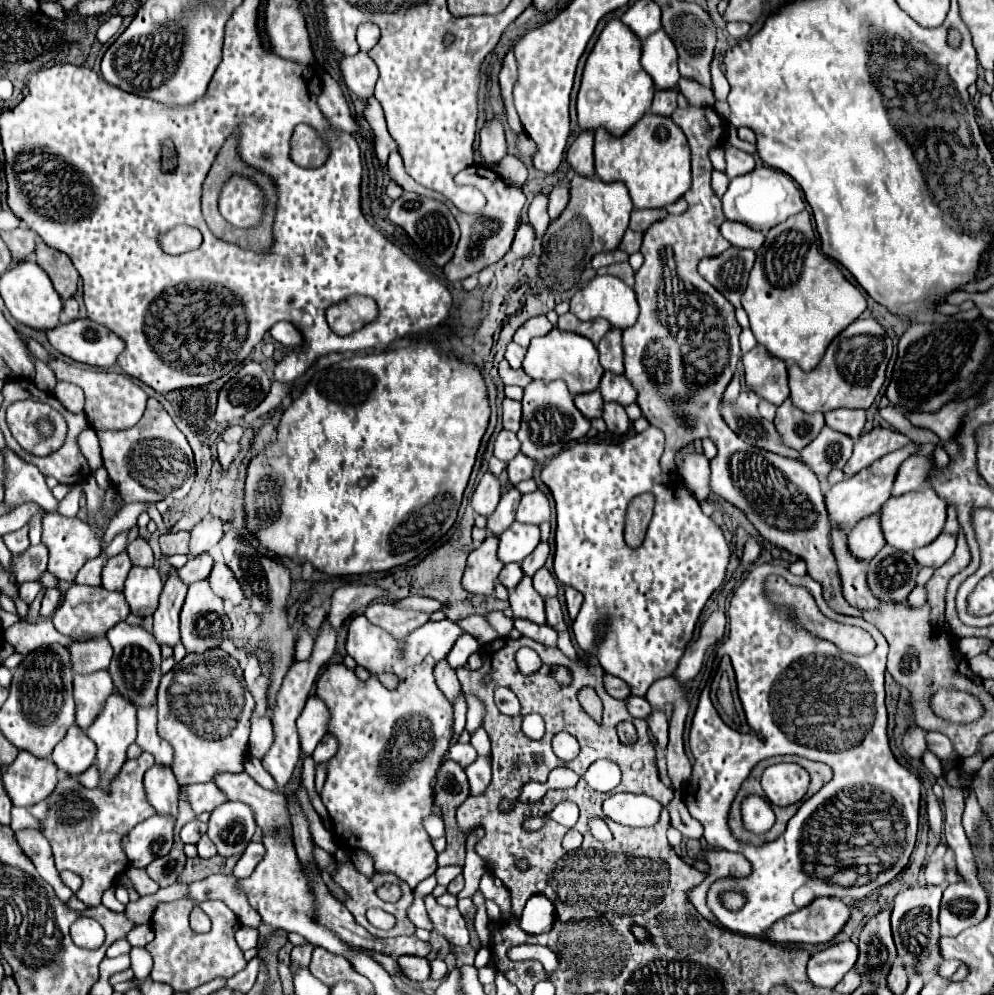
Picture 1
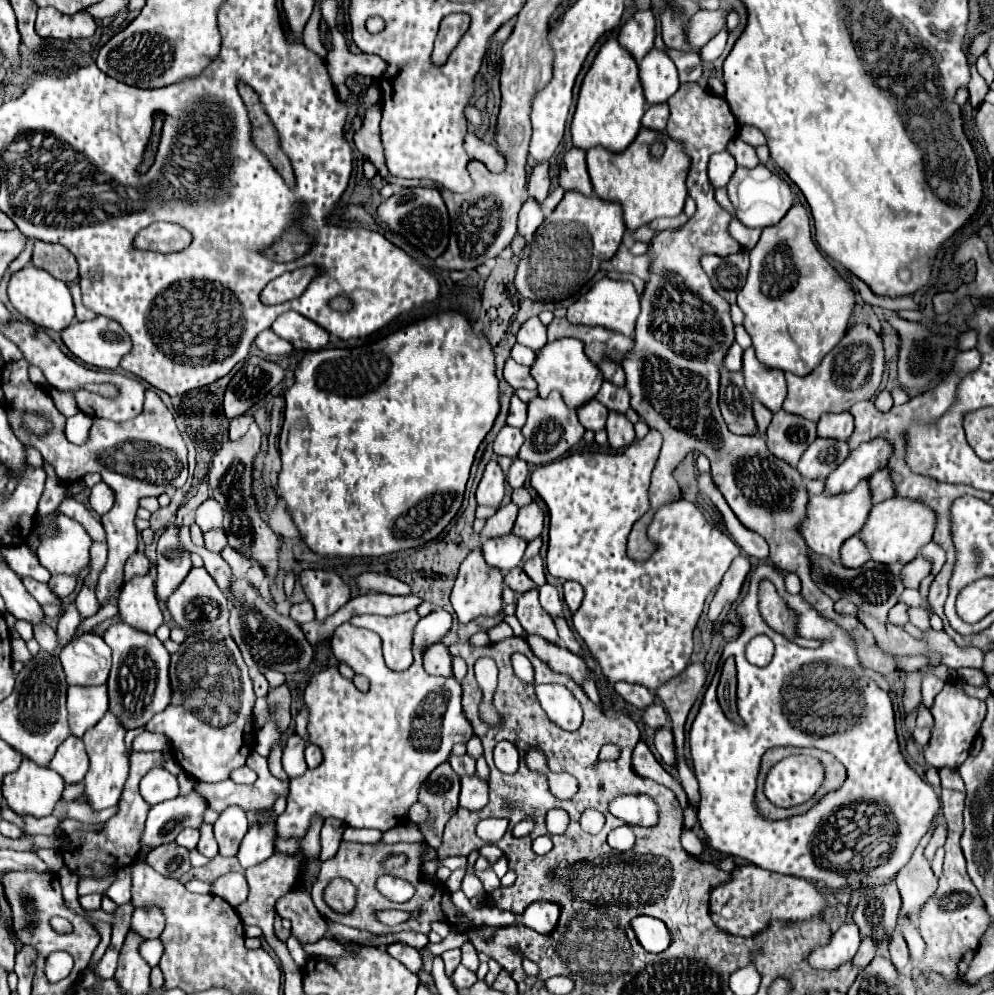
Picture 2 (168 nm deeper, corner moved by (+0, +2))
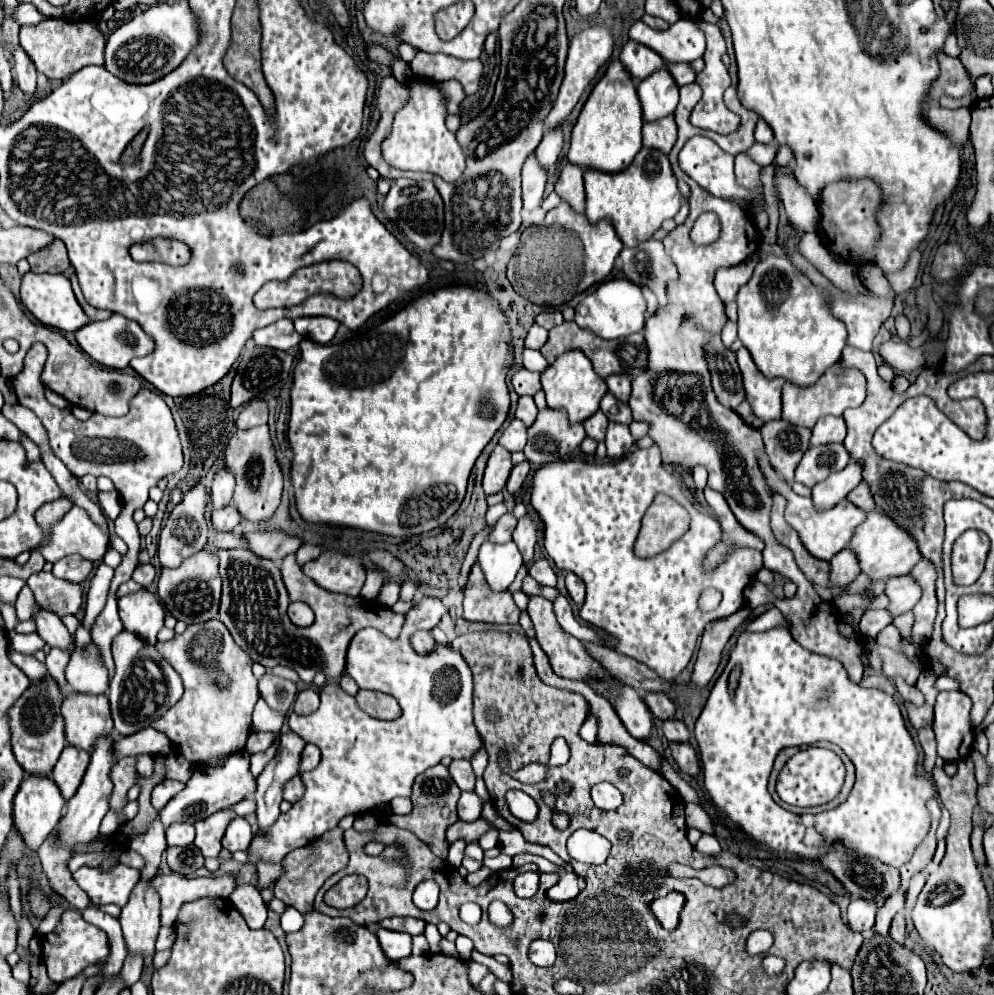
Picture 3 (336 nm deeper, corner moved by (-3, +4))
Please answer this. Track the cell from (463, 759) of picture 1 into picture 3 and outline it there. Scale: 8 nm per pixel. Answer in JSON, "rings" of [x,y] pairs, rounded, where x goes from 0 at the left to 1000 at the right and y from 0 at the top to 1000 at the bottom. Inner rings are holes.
{"rings":[[[463,762],[463,764],[455,764],[455,768],[451,770],[453,772],[453,778],[457,782],[457,786],[465,792],[465,794],[477,794],[477,774],[473,770],[471,764]]]}

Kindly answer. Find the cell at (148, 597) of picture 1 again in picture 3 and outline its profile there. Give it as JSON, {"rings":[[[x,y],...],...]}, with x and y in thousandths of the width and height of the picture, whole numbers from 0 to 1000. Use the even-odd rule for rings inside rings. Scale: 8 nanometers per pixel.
{"rings":[[[143,591],[123,599],[119,603],[119,613],[125,633],[141,639],[151,647],[157,647],[157,637],[165,629],[167,613],[151,593]]]}

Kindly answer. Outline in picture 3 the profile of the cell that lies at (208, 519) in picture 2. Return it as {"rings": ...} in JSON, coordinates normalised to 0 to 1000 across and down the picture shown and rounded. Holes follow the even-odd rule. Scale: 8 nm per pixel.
{"rings":[[[219,472],[213,484],[213,513],[231,507],[235,494],[235,478],[229,472]]]}

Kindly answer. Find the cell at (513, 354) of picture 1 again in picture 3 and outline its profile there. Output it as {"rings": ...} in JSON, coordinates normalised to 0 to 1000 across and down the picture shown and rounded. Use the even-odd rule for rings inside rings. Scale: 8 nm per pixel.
{"rings":[[[527,350],[527,354],[525,354],[525,368],[531,370],[531,372],[545,374],[545,372],[551,368],[551,364],[547,362],[547,358],[545,358],[541,352],[531,352],[531,350]]]}

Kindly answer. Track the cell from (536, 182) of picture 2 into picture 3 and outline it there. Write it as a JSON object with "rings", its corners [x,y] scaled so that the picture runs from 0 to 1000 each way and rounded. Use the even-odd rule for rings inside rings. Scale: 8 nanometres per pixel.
{"rings":[[[557,131],[557,133],[551,133],[547,135],[545,143],[541,145],[539,149],[539,161],[543,163],[545,169],[555,169],[563,157],[563,151],[565,151],[565,131]]]}

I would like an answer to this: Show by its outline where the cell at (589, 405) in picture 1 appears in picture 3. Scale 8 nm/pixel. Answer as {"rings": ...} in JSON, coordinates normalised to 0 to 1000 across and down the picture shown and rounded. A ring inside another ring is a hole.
{"rings":[[[600,414],[596,416],[592,422],[588,422],[588,430],[590,430],[590,436],[594,440],[600,440],[602,444],[608,442],[608,436],[610,436],[610,428],[612,428],[612,420],[608,418],[608,414]]]}

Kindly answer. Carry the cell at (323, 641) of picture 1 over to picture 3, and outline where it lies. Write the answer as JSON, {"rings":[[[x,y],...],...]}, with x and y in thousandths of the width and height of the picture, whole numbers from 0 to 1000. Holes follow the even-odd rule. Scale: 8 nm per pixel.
{"rings":[[[326,555],[318,563],[308,565],[304,575],[322,591],[348,599],[362,599],[368,583],[368,575],[360,561],[344,559],[338,555]]]}

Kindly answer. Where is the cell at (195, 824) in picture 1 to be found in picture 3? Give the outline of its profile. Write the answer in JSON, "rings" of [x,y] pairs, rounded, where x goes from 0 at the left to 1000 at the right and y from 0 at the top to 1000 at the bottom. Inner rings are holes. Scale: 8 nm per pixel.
{"rings":[[[173,828],[167,834],[167,844],[171,850],[191,850],[195,846],[195,830],[191,828]]]}

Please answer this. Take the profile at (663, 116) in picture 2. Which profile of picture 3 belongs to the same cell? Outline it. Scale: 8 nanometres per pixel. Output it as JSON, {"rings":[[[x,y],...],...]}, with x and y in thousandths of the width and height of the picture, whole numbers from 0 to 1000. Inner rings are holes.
{"rings":[[[668,117],[668,121],[656,121],[648,123],[646,129],[648,135],[648,147],[662,149],[666,153],[674,153],[680,143],[680,123],[678,117]]]}

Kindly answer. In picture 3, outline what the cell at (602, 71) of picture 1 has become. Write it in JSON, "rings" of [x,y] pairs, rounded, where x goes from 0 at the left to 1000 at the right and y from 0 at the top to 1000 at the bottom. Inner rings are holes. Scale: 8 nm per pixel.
{"rings":[[[622,58],[614,60],[608,76],[596,88],[575,129],[571,161],[575,165],[584,165],[586,169],[600,169],[608,173],[628,171],[646,149],[646,125],[648,121],[644,117],[640,82]]]}

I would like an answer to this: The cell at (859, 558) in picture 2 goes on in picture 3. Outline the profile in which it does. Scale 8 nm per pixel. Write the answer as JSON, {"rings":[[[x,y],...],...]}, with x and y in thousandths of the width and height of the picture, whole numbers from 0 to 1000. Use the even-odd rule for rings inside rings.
{"rings":[[[849,551],[835,563],[835,585],[841,589],[851,589],[855,587],[861,577],[865,577],[865,569],[861,563],[861,555],[855,555],[855,551]]]}

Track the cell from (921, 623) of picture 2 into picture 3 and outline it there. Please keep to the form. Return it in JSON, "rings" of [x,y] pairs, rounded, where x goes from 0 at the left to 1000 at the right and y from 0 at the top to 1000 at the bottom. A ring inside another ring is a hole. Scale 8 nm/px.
{"rings":[[[911,615],[911,617],[905,617],[905,619],[899,621],[899,629],[903,629],[903,633],[909,641],[915,641],[918,627],[920,627],[920,617],[918,615]]]}

